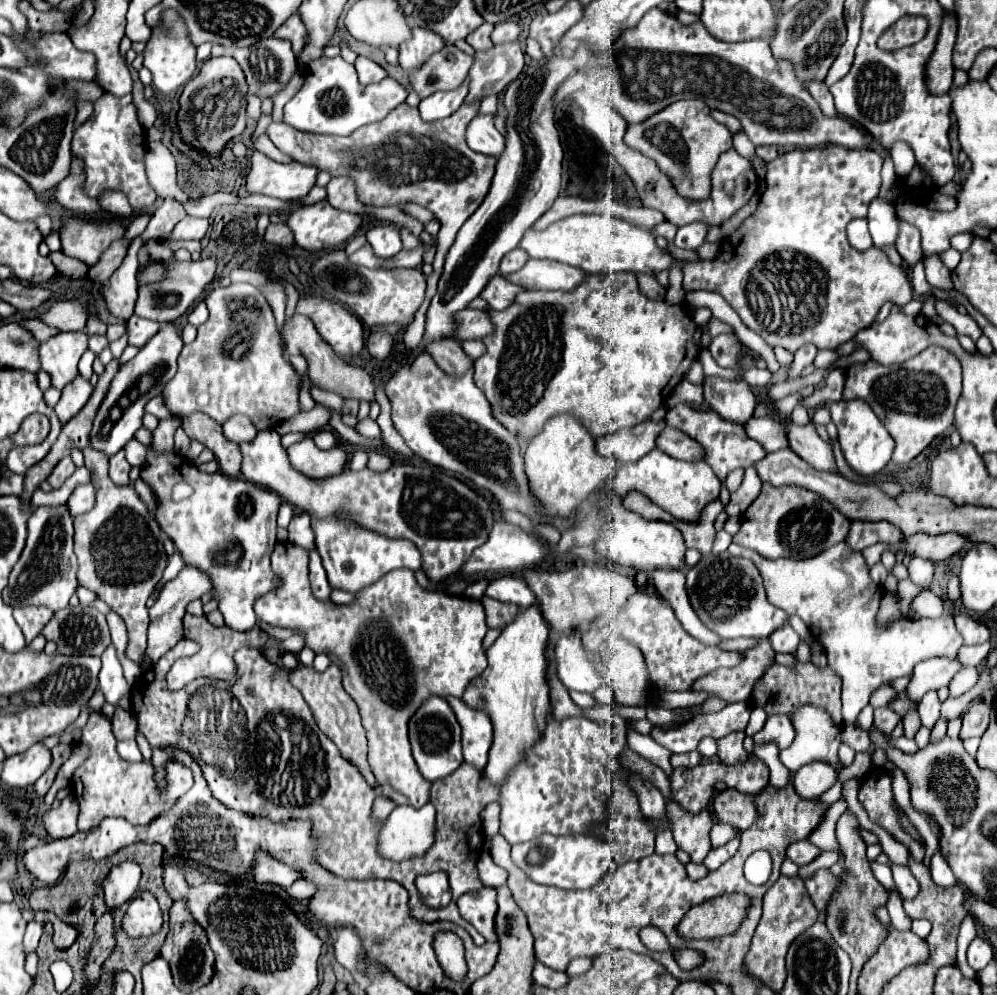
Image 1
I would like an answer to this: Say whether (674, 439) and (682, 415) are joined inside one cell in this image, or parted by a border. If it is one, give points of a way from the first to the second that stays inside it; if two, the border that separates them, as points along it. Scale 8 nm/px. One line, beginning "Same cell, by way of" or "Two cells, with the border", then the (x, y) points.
Two cells, with the border (665, 425), (681, 430), (684, 434), (690, 436), (693, 441), (696, 441), (703, 448), (703, 459)

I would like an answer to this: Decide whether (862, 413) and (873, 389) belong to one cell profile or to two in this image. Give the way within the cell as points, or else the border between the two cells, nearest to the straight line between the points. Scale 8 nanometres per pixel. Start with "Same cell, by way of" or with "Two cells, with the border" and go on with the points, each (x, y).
Two cells, with the border (843, 399), (862, 399), (870, 405), (870, 408), (884, 423), (886, 430), (892, 435), (895, 442), (894, 452)

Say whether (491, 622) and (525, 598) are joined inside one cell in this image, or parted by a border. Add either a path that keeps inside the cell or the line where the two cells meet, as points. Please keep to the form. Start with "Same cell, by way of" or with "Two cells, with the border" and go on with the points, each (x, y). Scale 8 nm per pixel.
Two cells, with the border (485, 595), (496, 600), (501, 600), (502, 602), (517, 604), (518, 606), (520, 606), (521, 609)

